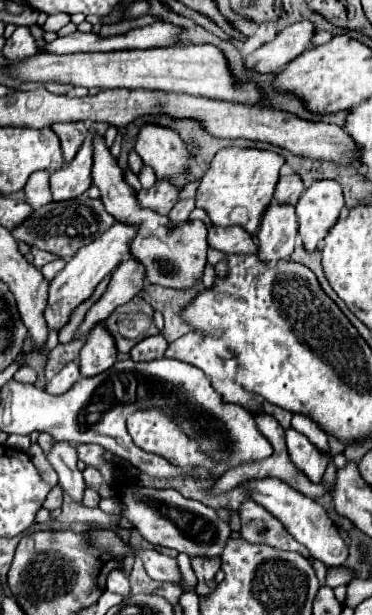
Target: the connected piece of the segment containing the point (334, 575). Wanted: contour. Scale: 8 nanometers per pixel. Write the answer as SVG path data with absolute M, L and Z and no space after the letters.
M337 567L337 569L327 571L327 587L331 587L331 589L335 589L339 585L347 585L351 579L353 579L353 573L349 569Z

